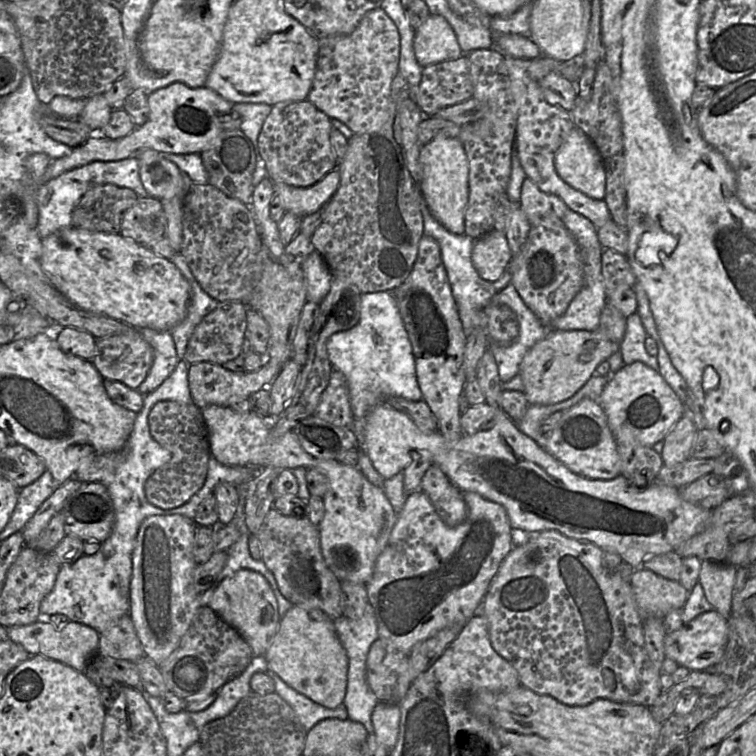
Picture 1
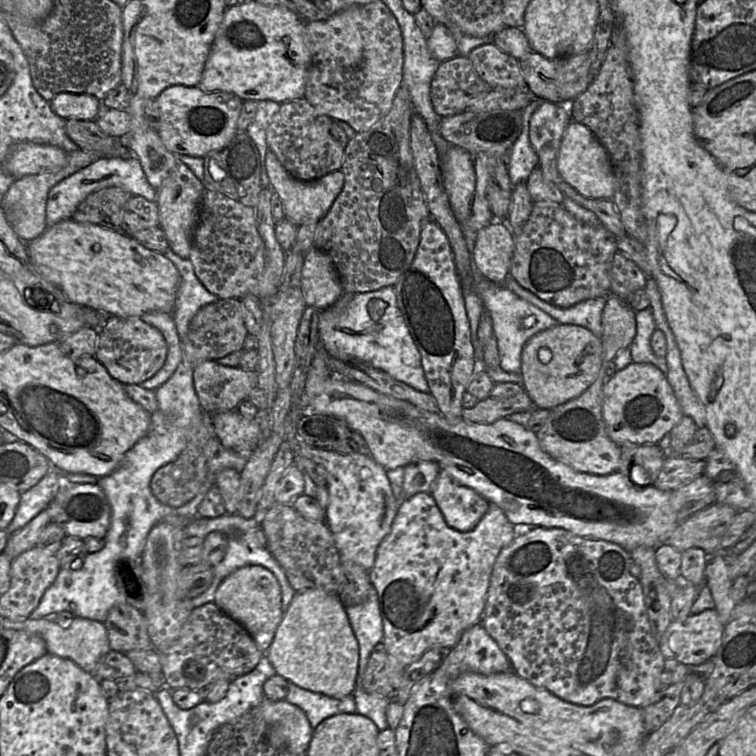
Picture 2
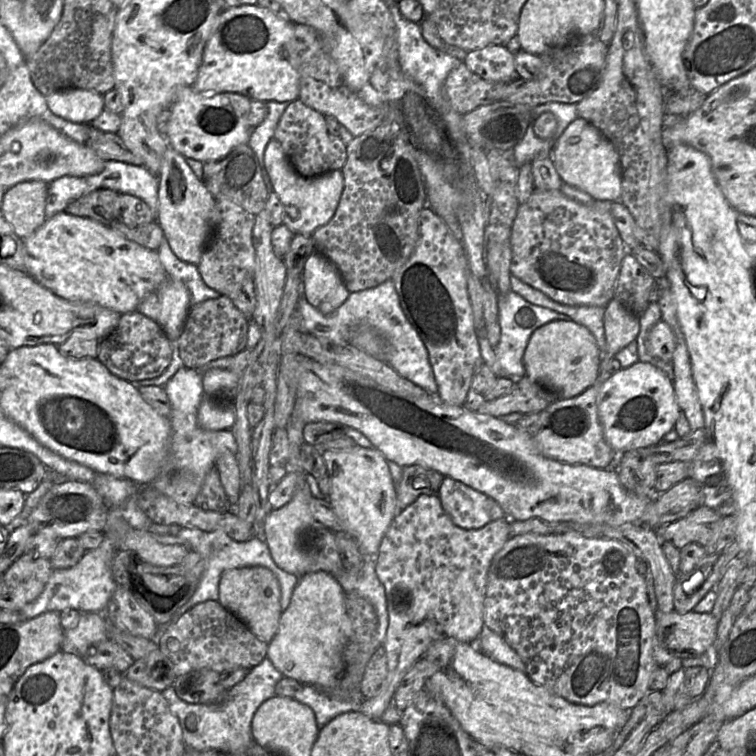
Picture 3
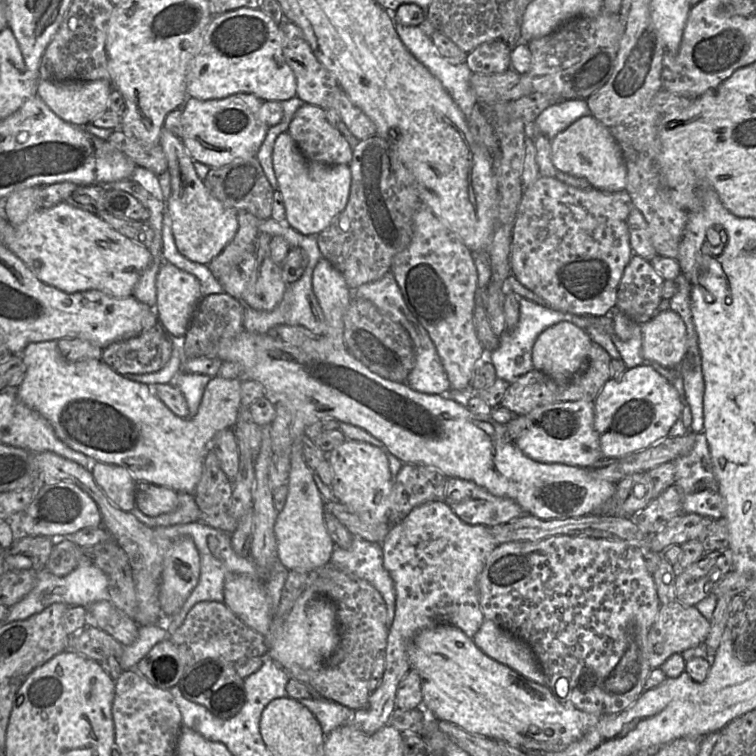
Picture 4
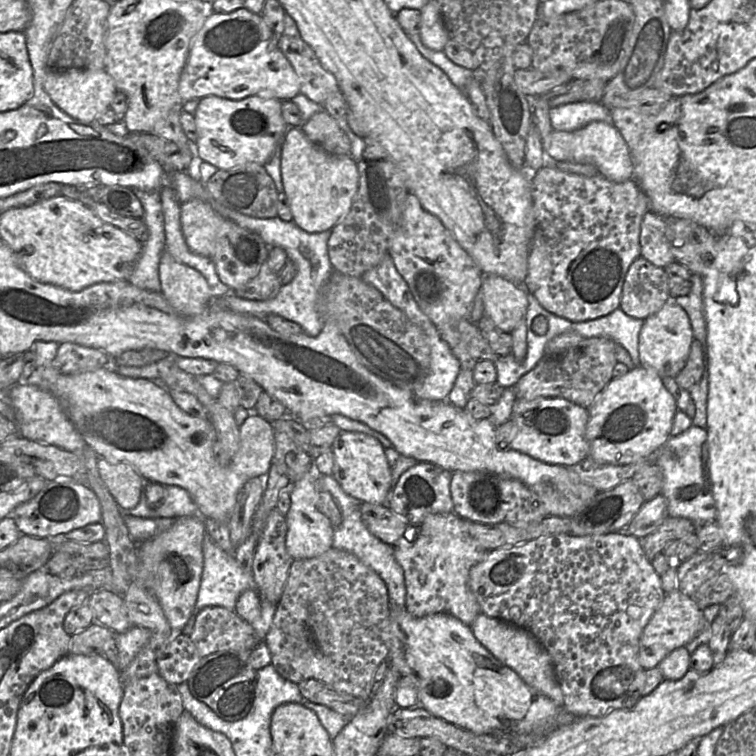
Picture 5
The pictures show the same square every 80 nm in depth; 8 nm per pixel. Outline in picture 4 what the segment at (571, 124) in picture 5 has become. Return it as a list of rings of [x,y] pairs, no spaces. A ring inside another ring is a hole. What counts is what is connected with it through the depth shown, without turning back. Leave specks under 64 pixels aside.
[[[585,99],[563,100],[543,110],[533,124],[525,127],[526,138],[534,139],[538,134],[552,140],[582,116],[590,115]]]

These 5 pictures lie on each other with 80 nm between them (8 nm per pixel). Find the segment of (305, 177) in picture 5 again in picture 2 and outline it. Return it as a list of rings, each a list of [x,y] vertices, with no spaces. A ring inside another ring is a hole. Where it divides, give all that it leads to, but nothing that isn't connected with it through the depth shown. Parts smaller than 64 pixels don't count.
[[[268,149],[265,153],[265,169],[273,193],[282,200],[285,218],[296,226],[319,222],[332,206],[344,184],[344,175],[340,170],[312,181],[297,180],[284,169],[275,154]]]

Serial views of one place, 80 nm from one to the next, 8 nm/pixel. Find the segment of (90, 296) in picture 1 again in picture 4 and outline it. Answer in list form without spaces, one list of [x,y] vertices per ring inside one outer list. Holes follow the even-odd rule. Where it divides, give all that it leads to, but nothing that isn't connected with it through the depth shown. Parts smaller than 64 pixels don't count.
[[[65,201],[51,208],[38,209],[20,225],[13,226],[13,240],[4,245],[40,281],[68,294],[99,290],[117,298],[133,296],[135,285],[151,263],[151,254],[147,248],[114,230],[98,215],[72,207]]]

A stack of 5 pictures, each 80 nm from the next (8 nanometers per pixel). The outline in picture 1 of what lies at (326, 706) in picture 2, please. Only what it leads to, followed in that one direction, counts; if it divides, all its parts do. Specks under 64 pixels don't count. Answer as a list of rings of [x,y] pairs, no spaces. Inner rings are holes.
[[[270,670],[267,674],[271,675],[274,681],[275,692],[290,705],[299,723],[307,733],[325,719],[337,718],[345,720],[348,718],[347,710],[343,703],[334,709],[326,708],[297,692]]]

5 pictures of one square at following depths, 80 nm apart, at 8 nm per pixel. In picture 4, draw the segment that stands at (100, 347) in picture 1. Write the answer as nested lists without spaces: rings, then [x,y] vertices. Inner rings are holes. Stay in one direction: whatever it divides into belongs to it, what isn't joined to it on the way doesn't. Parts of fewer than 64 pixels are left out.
[[[160,322],[140,334],[115,341],[102,349],[101,361],[118,374],[147,374],[161,370],[169,361],[173,349],[173,339]]]

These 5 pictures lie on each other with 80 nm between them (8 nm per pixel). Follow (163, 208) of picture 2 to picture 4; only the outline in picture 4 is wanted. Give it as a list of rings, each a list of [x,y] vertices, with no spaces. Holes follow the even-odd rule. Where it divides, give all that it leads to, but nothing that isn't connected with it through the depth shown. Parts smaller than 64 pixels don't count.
[[[162,127],[159,144],[166,156],[170,174],[171,192],[166,200],[166,208],[171,217],[176,248],[193,262],[209,264],[236,234],[236,210],[224,206],[209,194],[194,170],[194,160],[179,137]]]

